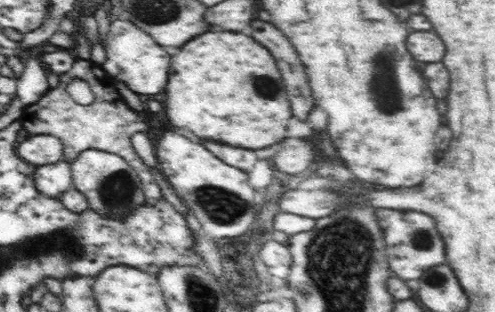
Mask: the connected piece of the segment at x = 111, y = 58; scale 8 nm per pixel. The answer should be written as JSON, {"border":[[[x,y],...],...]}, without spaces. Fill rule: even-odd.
{"border":[[[117,20],[111,22],[108,33],[106,34],[106,61],[100,66],[109,74],[109,76],[117,76],[119,80],[123,80],[133,92],[137,94],[161,94],[167,86],[167,78],[169,78],[169,54],[155,44],[155,40],[148,33],[139,30],[136,24],[125,22],[125,20]],[[119,66],[127,66],[127,72],[121,72]]]}

